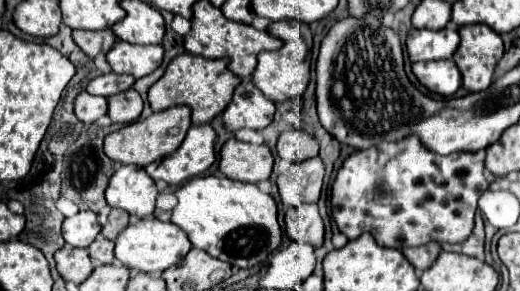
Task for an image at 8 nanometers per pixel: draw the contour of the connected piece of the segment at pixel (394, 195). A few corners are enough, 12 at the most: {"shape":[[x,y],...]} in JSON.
{"shape":[[418,136],[356,150],[332,218],[378,246],[464,242],[488,190],[472,152]]}

